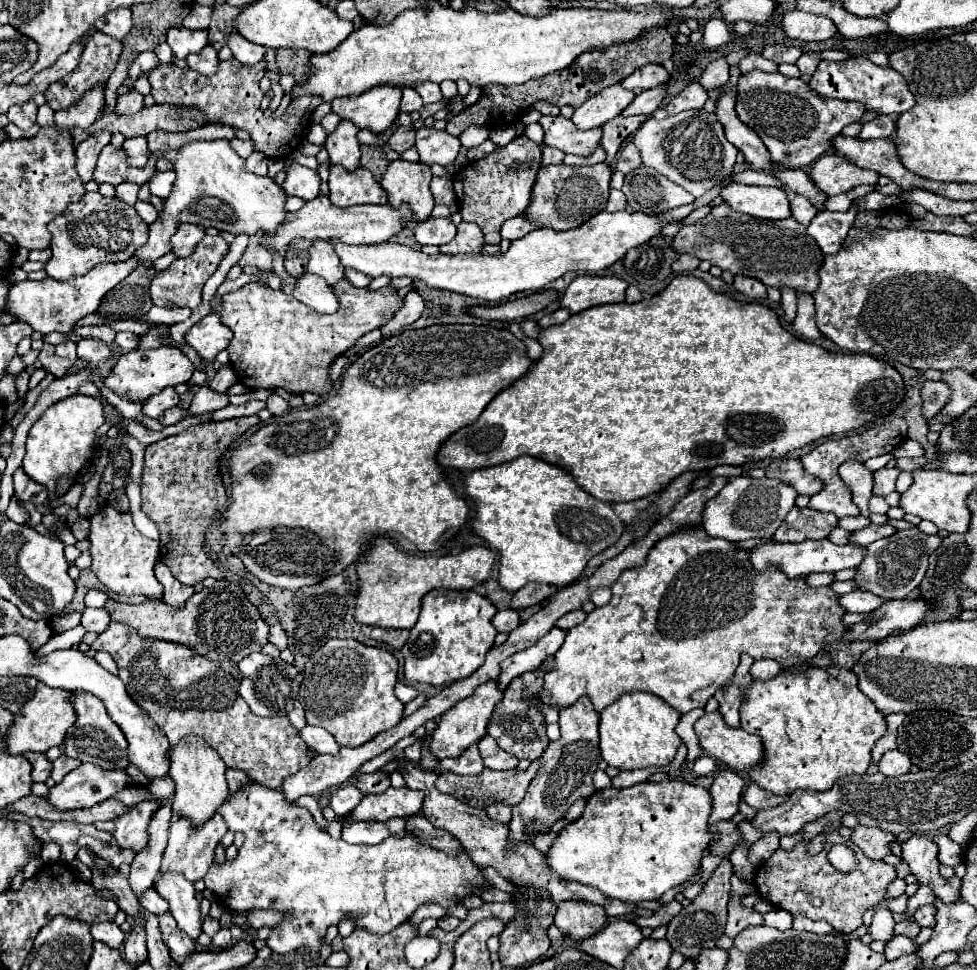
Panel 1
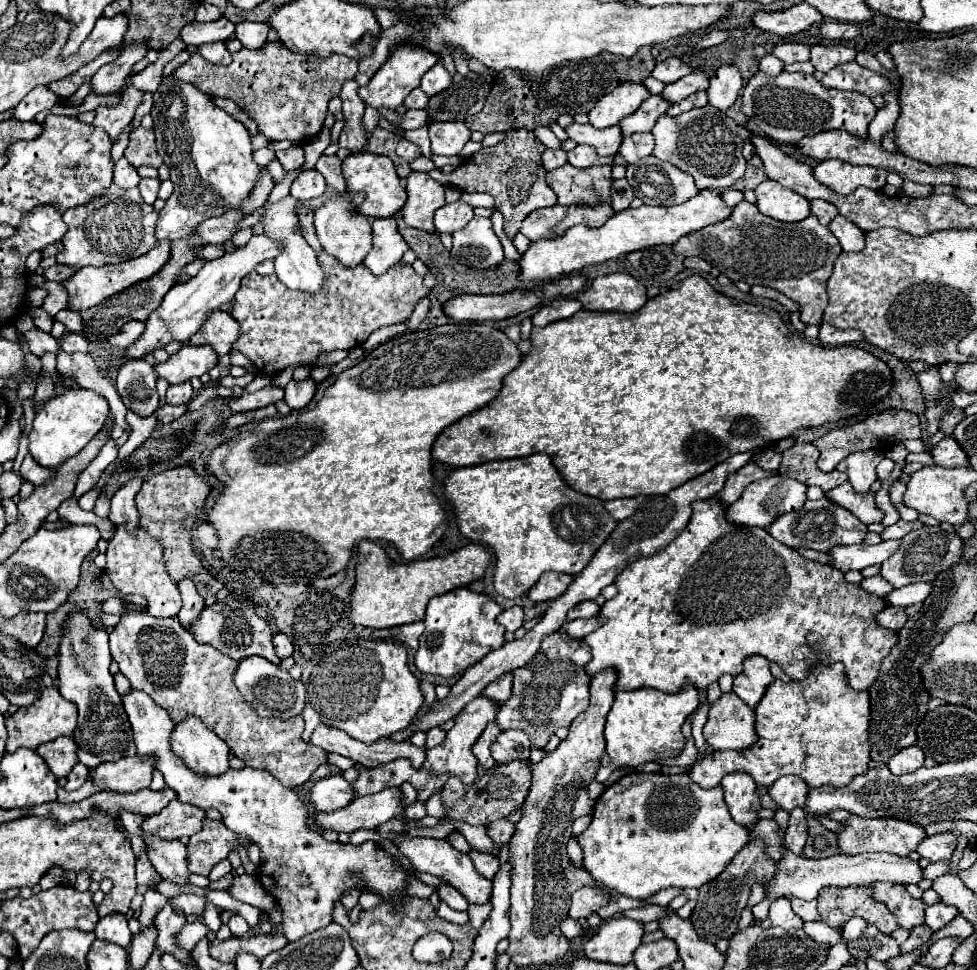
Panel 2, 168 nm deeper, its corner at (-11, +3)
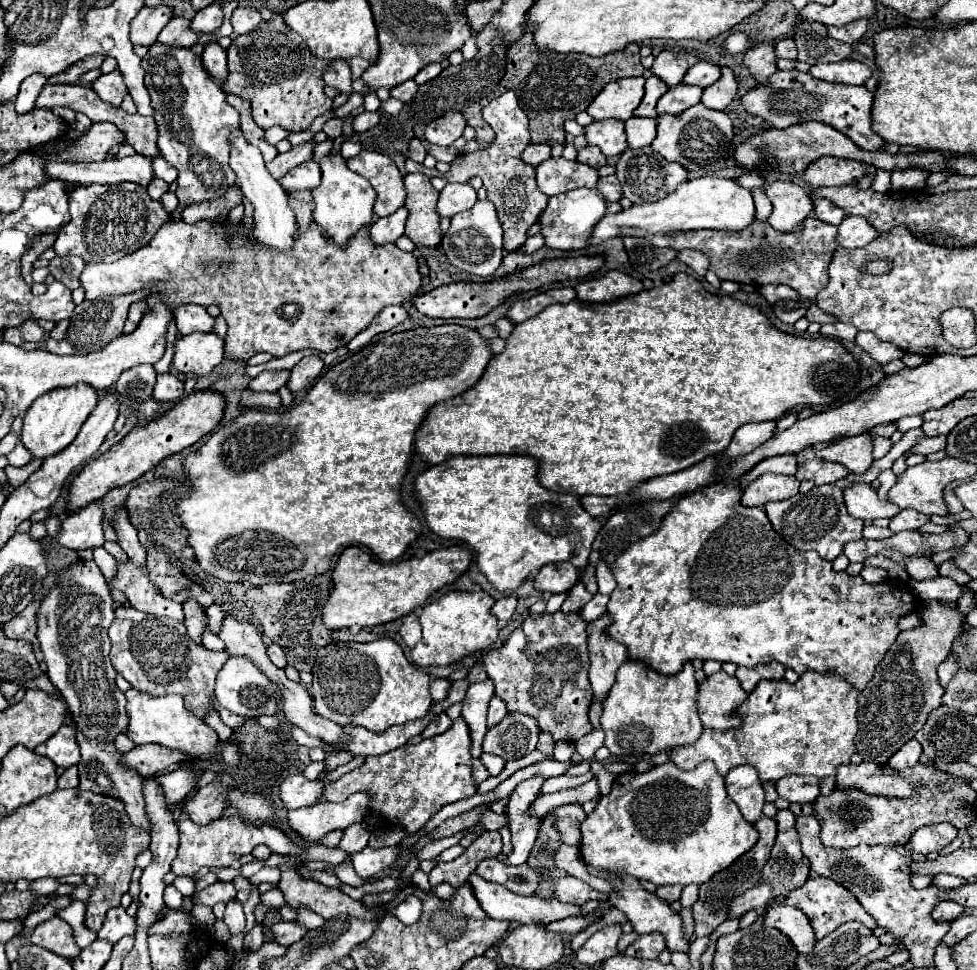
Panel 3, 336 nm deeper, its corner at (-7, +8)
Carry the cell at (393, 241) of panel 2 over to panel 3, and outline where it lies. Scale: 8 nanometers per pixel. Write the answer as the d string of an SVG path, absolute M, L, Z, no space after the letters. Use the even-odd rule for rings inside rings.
M401 207L401 209L397 209L393 215L377 219L377 221L371 225L371 239L373 239L375 243L379 243L379 245L395 243L395 241L403 235L407 215L409 215L409 211L407 211L405 207Z

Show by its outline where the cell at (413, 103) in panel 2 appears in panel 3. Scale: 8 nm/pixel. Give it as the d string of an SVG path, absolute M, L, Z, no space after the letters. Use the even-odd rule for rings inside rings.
M411 79L411 81L407 81L407 83L401 83L399 87L393 87L389 93L391 93L391 97L407 103L407 101L411 101L411 97L415 95L415 91L417 91L417 83Z

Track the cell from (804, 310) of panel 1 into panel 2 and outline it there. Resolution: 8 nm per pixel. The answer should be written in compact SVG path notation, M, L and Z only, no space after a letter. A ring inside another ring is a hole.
M823 322L819 326L819 340L825 346L841 346L841 344L859 342L859 340L863 340L863 336L859 330L839 330L839 328L833 328L831 324Z

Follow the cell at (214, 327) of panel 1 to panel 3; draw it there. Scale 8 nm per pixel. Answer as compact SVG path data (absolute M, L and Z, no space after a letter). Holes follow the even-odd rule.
M193 303L179 305L173 313L175 313L177 329L181 335L189 335L195 331L203 331L203 333L213 331L215 319L209 317L209 313L201 305L193 305Z

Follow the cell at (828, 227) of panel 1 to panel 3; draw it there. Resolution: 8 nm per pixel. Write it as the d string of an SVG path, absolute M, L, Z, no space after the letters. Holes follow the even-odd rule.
M845 217L845 221L839 225L839 245L841 247L865 247L873 239L879 237L879 231L867 223L867 219L861 217Z

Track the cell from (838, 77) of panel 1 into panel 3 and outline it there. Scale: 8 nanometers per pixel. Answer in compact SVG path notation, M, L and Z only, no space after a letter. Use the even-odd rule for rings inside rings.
M839 61L839 63L819 63L809 69L815 79L831 81L831 83L847 83L847 85L863 85L865 79L871 77L871 69L859 61Z

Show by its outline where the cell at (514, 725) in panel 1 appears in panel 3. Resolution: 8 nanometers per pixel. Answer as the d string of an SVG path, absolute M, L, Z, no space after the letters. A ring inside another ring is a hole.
M557 611L557 613L539 613L539 615L529 615L529 617L523 621L523 625L521 625L521 627L517 627L517 629L509 635L509 639L505 641L505 645L503 645L503 647L493 649L493 651L489 651L487 655L483 655L483 657L479 659L479 661L481 661L481 665L483 665L483 669L487 671L487 677L495 683L495 693L497 693L503 701L507 701L509 711L521 711L521 713L525 713L525 715L535 717L535 719L537 719L537 723L539 723L539 727L541 727L541 731L551 733L555 741L577 743L583 735L587 735L587 733L591 733L591 731L593 731L593 725L589 723L589 705L591 705L591 701L593 701L593 691L591 691L589 677L587 677L587 673L589 673L589 651L587 651L587 631L585 631L585 629L587 629L587 621L585 621L585 619L581 619L581 613L563 613L563 611Z

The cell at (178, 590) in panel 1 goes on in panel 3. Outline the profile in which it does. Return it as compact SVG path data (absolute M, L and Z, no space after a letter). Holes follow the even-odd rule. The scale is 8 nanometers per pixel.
M189 599L187 603L183 603L183 611L185 611L187 635L191 635L193 641L203 645L203 633L205 633L205 627L207 627L205 609L199 607L199 603L195 603L193 599Z

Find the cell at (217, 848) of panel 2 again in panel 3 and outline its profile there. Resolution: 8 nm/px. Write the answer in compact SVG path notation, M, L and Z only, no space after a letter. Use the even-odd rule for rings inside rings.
M181 813L179 815L179 835L181 835L181 845L179 845L179 853L177 853L175 861L171 863L171 873L177 877L189 877L189 879L193 879L199 873L199 869L203 869L203 867L229 867L235 859L251 853L253 847L261 845L261 843L267 845L275 853L295 855L299 859L309 859L309 861L327 861L331 865L339 865L347 859L345 851L339 851L337 847L329 849L329 847L323 847L321 843L309 845L307 849L295 847L293 843L287 841L287 837L279 829L269 827L269 825L251 827L249 823L243 823L243 819L239 819L239 817L221 817L207 825L195 825L195 823L191 823L191 819L187 819L185 813Z

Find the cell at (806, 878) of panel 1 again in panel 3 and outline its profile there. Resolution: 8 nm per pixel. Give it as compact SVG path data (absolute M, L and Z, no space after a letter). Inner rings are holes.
M811 877L811 879L807 879L807 883L803 887L795 889L787 897L785 903L791 905L791 907L801 909L809 917L809 921L811 921L811 925L815 929L815 937L817 939L823 939L825 935L829 935L831 931L835 931L839 925L843 925L847 921L859 921L859 923L863 923L869 929L877 927L875 919L871 915L867 915L867 911L859 905L859 901L851 895L851 891L847 891L845 887L841 887L839 883L835 883L831 879L823 879L823 877Z

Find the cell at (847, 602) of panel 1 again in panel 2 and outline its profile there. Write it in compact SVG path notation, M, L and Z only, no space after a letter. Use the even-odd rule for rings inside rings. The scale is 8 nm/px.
M917 582L917 584L909 584L903 588L897 588L893 592L889 592L883 600L887 606L911 606L911 604L921 604L929 592L931 592L933 584L927 582Z

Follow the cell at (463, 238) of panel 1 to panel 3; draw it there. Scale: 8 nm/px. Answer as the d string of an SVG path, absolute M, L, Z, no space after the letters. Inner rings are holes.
M477 201L471 209L455 215L451 219L451 227L443 235L441 249L445 251L449 263L453 267L457 267L459 271L489 277L501 265L501 259L505 255L503 245L501 245L501 237L503 237L503 231L501 231L493 203L491 201Z

